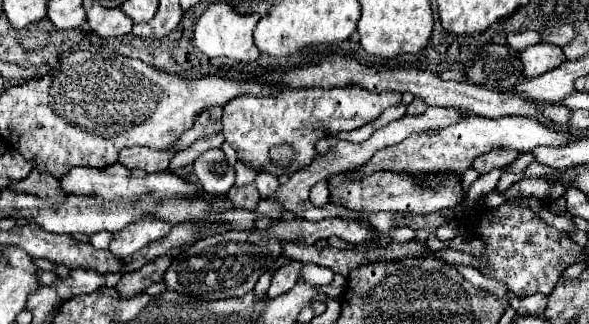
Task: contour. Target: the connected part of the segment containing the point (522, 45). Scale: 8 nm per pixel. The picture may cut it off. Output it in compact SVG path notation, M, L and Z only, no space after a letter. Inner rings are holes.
M521 32L521 34L507 34L507 42L519 52L525 50L529 44L537 44L541 42L541 34L539 32Z

